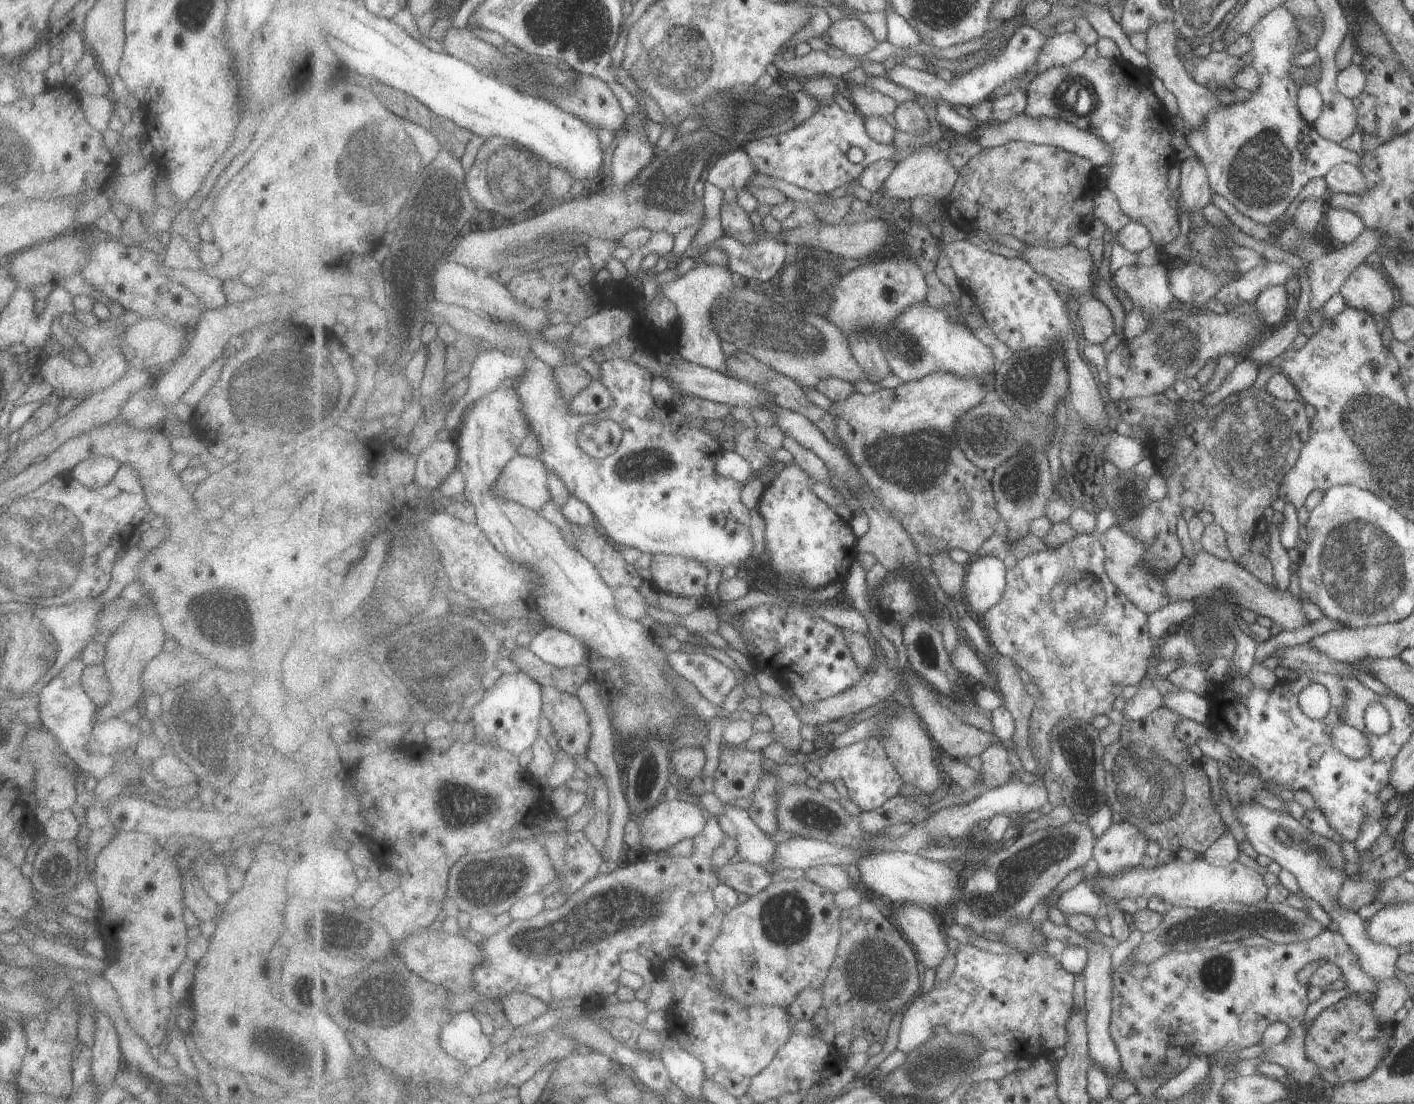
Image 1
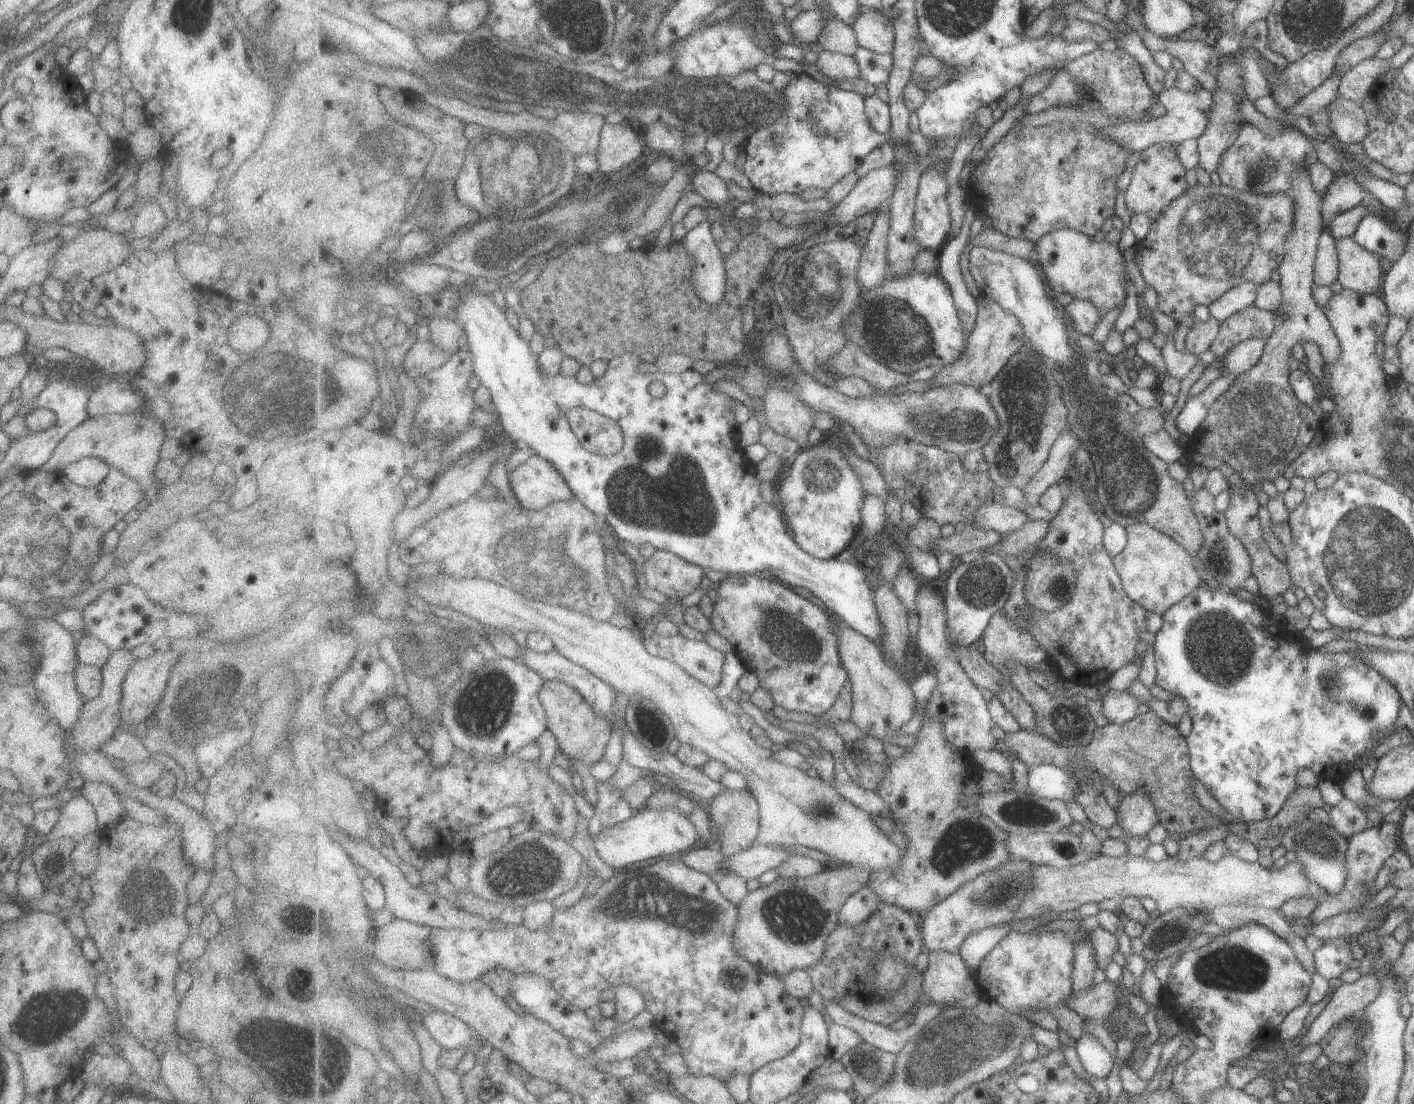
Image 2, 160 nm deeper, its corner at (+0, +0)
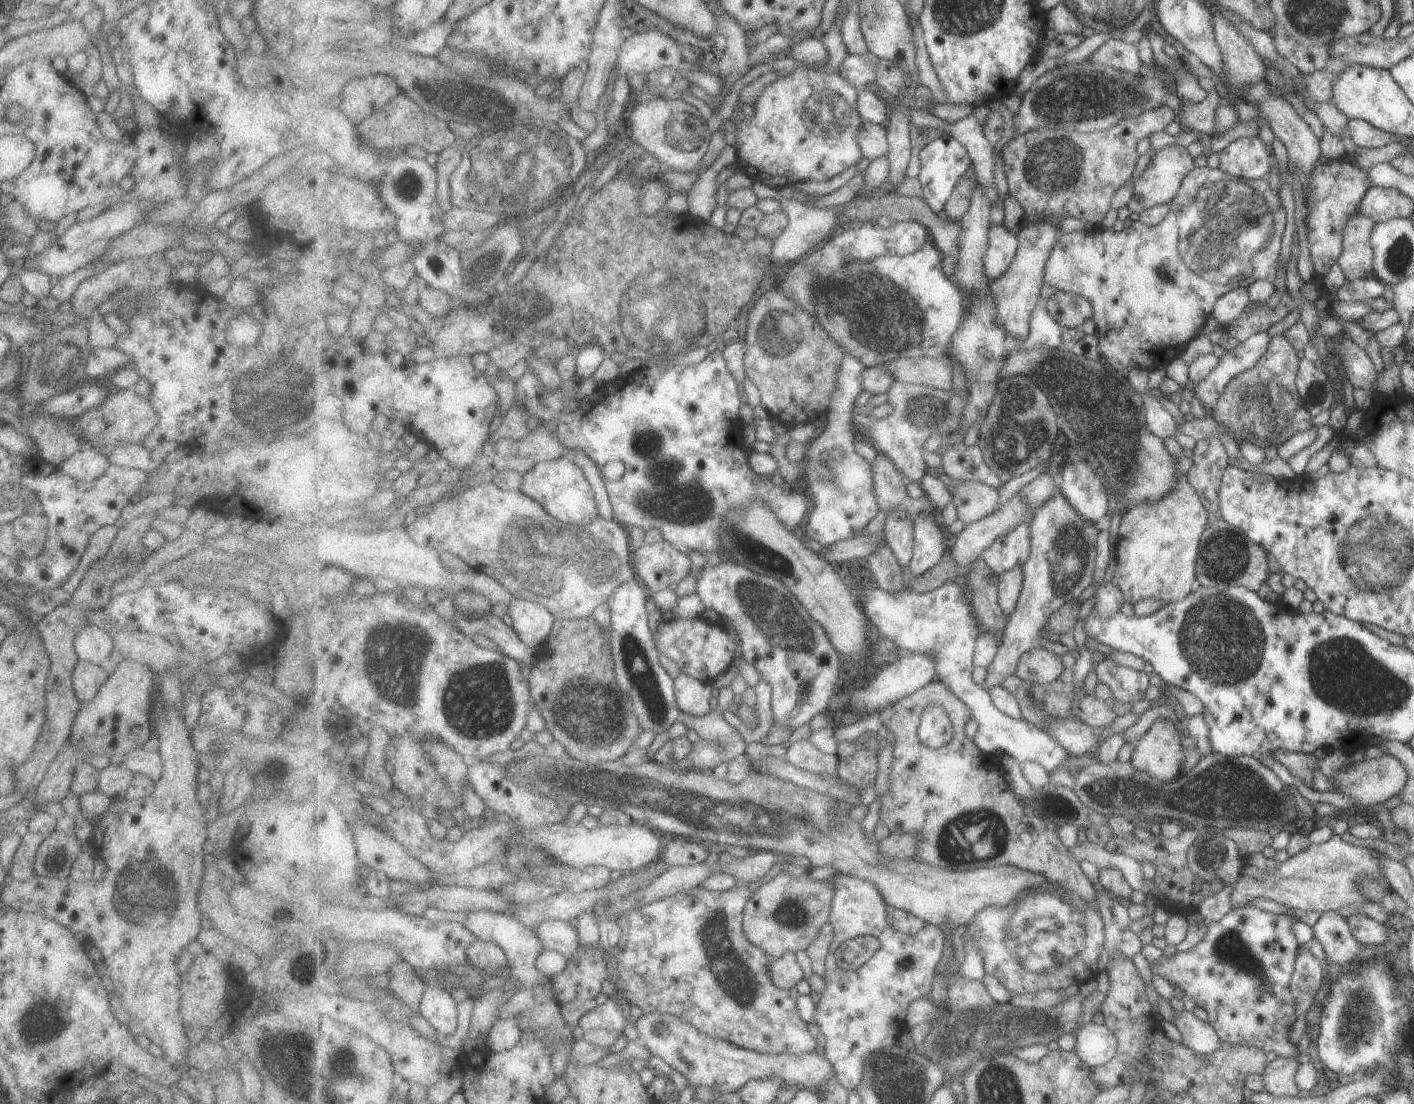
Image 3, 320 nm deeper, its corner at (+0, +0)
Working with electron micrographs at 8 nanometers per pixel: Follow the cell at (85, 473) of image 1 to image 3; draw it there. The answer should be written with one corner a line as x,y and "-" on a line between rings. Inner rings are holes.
85,446
67,458
59,467
67,475
82,482
97,479
102,476
102,472
106,472
110,462
94,448
96,447

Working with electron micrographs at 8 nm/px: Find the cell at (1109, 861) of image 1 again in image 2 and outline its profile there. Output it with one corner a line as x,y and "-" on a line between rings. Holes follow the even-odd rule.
1142,790
1123,796
1118,812
1118,826
1124,830
1124,842
1128,844
1133,837
1147,835
1152,827
1158,823
1154,804
1150,796
1142,794

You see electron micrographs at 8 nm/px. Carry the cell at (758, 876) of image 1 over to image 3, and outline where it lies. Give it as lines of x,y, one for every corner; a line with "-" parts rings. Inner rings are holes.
676,838
665,848
662,861
670,868
700,865
705,863
710,853
702,842
692,842
690,839

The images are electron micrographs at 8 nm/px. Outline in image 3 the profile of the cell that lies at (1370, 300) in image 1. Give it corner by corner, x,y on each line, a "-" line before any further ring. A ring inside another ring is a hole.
1355,214
1344,226
1342,254
1337,262
1348,282
1362,280
1373,273
1374,254
1370,246
1370,234
1374,224
1372,218

